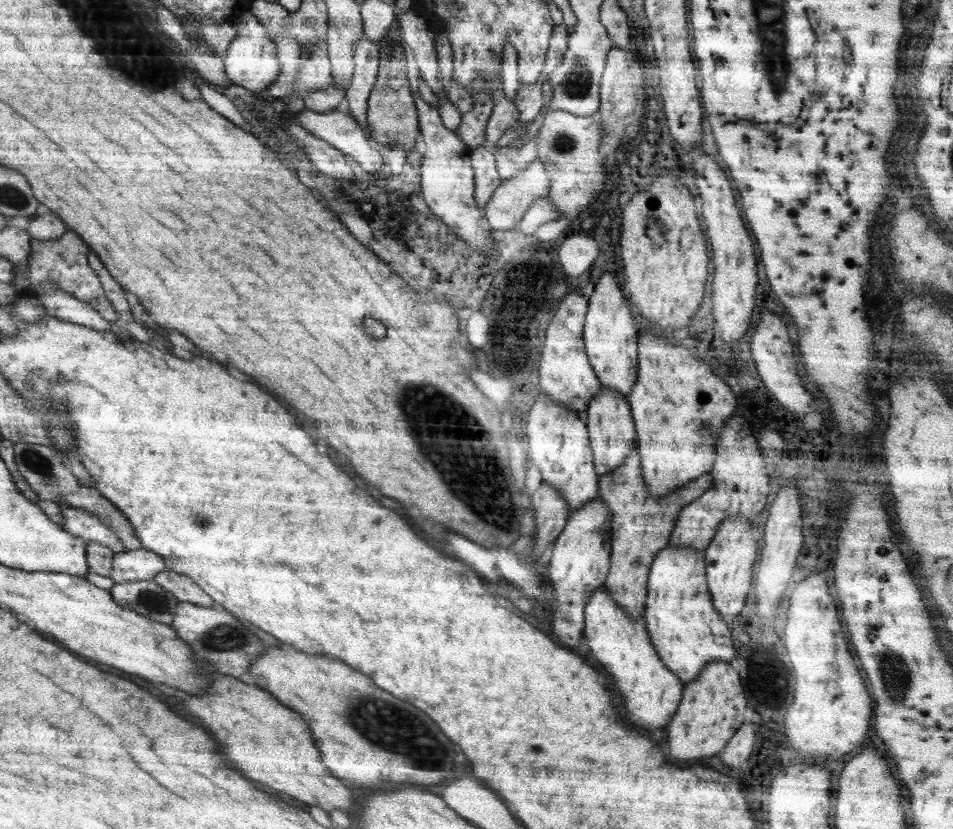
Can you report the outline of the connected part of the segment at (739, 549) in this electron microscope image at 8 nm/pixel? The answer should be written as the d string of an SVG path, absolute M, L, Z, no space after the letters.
M728 517L716 529L716 534L704 550L707 587L711 594L714 608L728 624L740 614L746 605L748 590L754 586L752 566L757 564L756 552L760 550L760 537L749 520L741 517Z

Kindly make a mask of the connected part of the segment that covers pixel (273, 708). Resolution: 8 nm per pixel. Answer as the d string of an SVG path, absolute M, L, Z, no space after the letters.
M216 674L210 690L200 696L182 702L186 710L198 716L206 726L216 734L216 740L224 746L226 758L236 762L248 778L256 778L262 784L278 792L296 794L294 800L300 800L310 806L320 806L322 810L352 810L354 792L336 780L320 760L310 727L304 717L290 708L284 708L268 692L246 686L232 676Z

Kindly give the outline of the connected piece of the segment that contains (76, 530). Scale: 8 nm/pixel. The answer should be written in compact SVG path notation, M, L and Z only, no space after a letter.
M61 506L61 513L65 522L65 530L73 535L83 538L88 543L99 542L108 545L112 552L120 553L126 550L123 541L116 536L107 524L99 519L99 516L83 508Z

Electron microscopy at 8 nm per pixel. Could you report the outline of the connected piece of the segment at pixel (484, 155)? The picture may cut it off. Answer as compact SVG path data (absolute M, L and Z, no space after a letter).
M482 145L474 149L471 165L475 174L476 207L483 210L502 181L495 165L494 151Z

